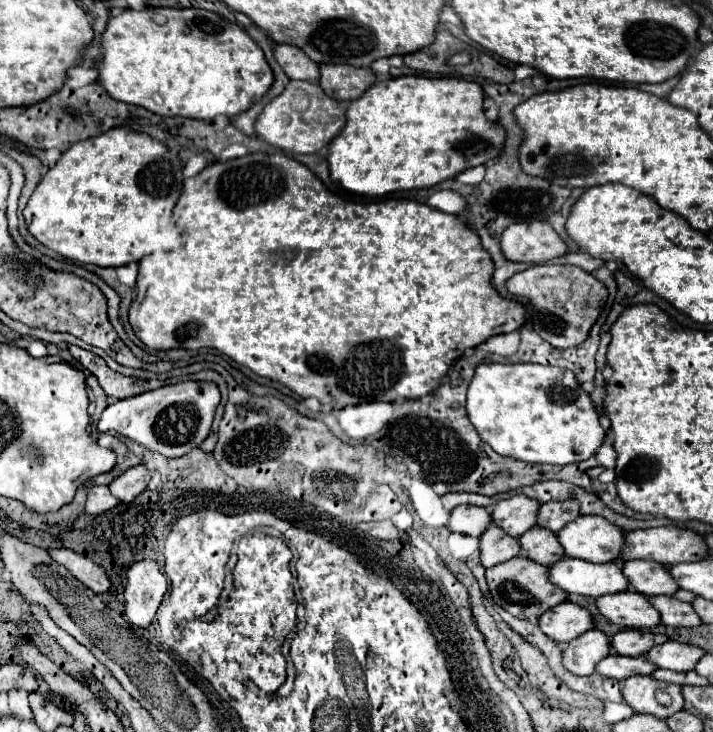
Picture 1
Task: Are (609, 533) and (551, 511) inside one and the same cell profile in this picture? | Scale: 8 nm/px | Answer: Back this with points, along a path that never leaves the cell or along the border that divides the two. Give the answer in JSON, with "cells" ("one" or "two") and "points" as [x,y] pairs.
{"cells":"two","points":[[557,533],[560,530],[562,530],[564,526],[567,526],[570,522],[573,522],[574,520],[576,520],[576,518],[579,518],[581,515]]}

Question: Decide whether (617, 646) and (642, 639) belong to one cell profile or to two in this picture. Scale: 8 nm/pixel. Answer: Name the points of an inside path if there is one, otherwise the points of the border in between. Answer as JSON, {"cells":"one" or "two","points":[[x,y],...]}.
{"cells":"one","points":[[638,647]]}

